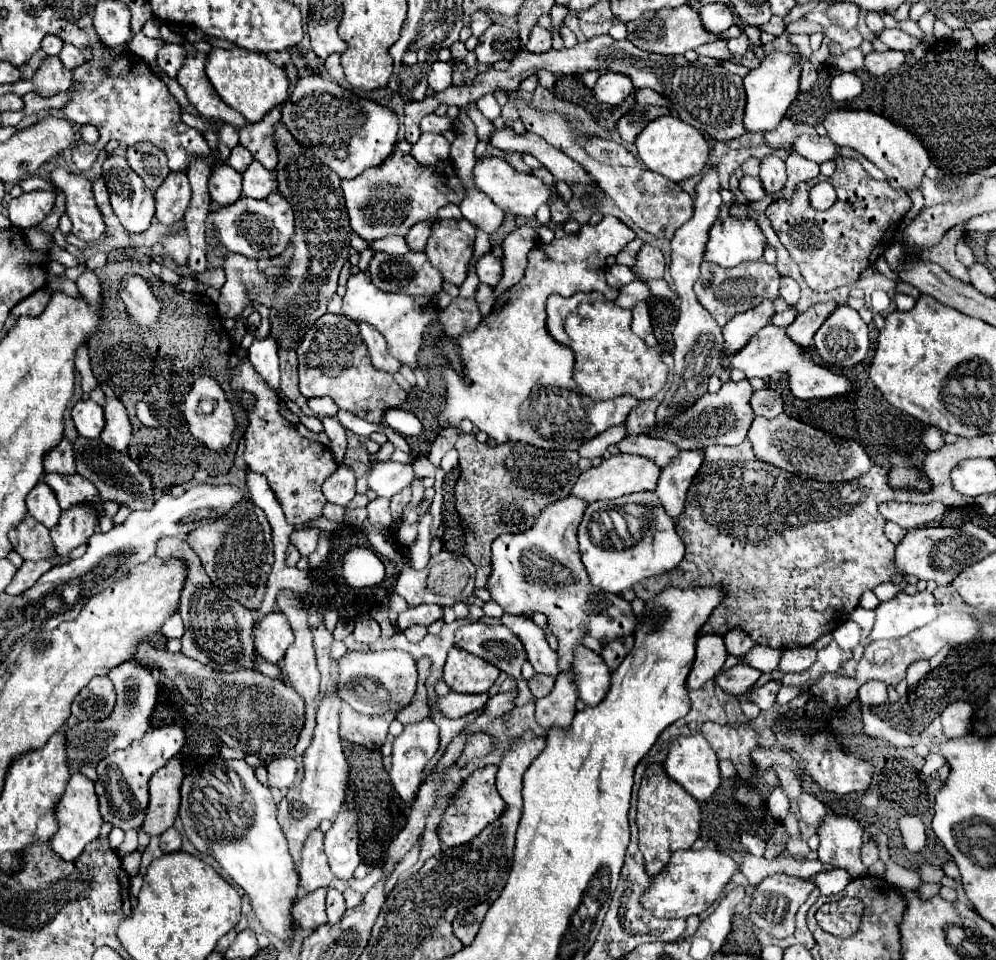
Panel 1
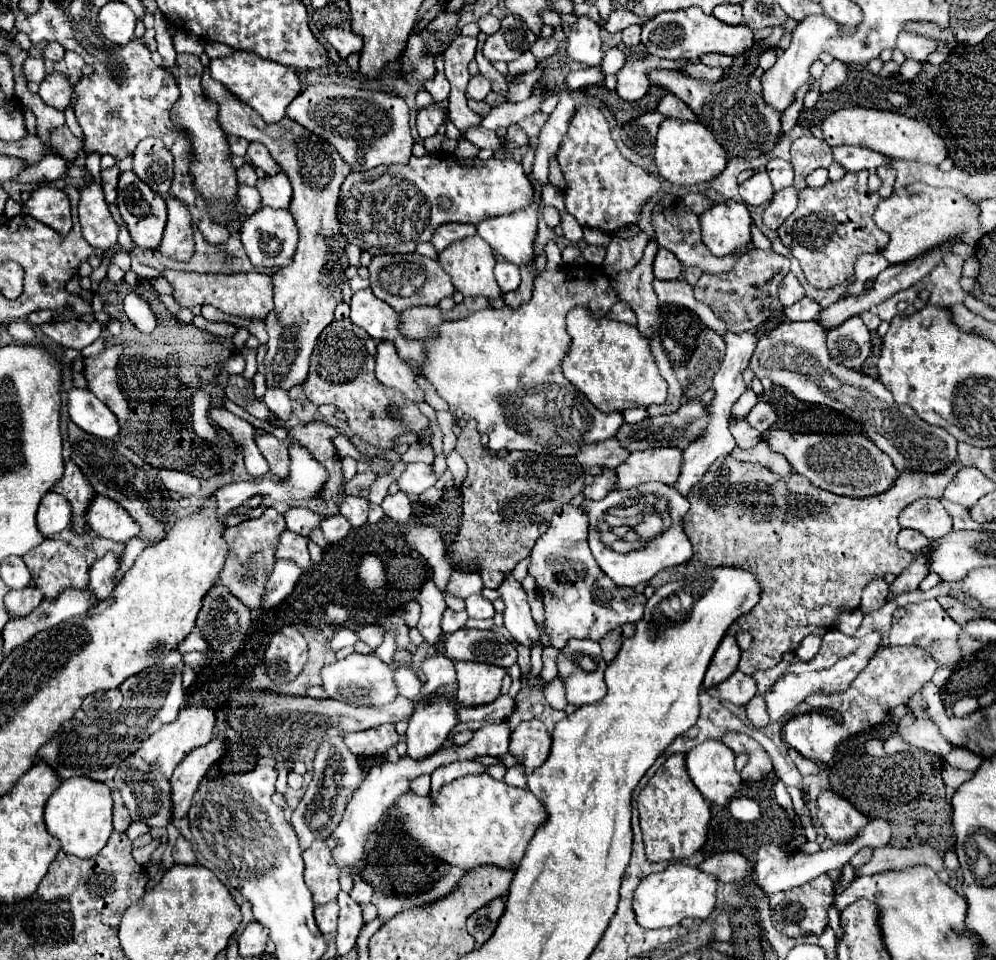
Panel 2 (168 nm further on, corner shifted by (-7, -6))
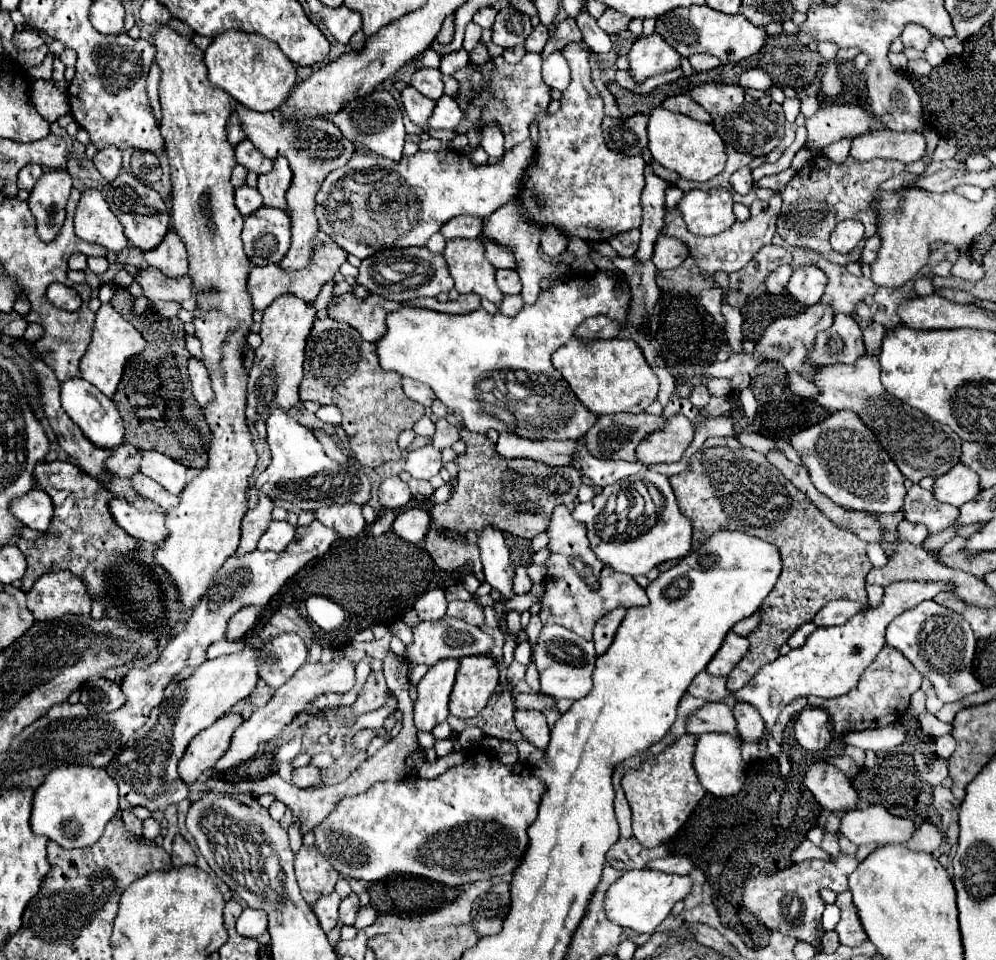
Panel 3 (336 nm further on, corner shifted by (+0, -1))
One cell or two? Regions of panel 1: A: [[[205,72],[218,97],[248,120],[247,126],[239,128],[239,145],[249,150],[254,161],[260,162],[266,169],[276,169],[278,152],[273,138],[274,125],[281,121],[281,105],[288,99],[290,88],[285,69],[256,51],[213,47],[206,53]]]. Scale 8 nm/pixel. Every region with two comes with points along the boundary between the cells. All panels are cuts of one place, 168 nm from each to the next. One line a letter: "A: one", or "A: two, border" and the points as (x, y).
A: two, border (280, 106), (276, 105), (259, 121), (249, 123)

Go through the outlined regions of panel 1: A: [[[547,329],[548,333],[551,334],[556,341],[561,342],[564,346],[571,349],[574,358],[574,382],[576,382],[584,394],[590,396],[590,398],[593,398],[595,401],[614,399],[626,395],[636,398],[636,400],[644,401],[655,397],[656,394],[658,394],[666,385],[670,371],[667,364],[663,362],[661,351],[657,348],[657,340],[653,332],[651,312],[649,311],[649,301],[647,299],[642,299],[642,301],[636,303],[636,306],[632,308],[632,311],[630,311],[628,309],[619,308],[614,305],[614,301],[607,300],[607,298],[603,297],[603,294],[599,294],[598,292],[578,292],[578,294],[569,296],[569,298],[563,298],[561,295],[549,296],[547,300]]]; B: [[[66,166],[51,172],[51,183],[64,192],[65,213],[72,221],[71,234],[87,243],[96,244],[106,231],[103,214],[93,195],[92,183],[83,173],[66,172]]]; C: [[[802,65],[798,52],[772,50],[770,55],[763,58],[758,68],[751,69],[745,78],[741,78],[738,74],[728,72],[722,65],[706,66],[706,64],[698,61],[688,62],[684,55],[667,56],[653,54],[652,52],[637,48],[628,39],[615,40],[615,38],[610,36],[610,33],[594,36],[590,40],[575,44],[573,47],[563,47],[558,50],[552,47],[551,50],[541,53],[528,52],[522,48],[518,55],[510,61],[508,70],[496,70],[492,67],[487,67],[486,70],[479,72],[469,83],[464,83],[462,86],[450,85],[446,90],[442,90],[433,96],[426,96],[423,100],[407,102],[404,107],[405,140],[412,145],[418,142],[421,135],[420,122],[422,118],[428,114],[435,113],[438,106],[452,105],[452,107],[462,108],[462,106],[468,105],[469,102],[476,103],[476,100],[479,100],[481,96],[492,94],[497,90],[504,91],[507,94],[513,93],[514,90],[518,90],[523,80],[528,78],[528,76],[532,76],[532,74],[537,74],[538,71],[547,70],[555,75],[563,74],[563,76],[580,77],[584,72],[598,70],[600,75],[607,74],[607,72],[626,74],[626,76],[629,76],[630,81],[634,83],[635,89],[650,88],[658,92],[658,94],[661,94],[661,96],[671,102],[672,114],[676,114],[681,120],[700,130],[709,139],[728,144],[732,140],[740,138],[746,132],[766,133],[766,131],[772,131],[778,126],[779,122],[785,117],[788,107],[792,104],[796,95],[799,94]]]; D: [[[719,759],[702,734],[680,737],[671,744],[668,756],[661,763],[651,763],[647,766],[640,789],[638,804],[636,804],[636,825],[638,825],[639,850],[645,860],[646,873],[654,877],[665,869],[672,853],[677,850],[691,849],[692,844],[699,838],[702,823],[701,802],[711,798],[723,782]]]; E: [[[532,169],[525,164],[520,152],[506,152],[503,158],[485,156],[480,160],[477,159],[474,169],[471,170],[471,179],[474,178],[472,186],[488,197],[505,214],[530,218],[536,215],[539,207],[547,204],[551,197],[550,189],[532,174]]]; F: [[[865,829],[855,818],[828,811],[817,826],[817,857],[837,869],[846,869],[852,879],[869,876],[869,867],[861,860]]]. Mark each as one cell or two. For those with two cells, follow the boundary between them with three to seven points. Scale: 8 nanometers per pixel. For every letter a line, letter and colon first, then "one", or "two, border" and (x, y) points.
A: two, border (631, 311), (631, 329), (647, 343), (656, 347)
B: one
C: two, border (743, 78), (742, 84), (746, 94), (746, 103), (742, 123), (747, 131)
D: two, border (662, 762), (665, 771), (700, 803)
E: two, border (501, 158), (515, 169), (531, 173)
F: one

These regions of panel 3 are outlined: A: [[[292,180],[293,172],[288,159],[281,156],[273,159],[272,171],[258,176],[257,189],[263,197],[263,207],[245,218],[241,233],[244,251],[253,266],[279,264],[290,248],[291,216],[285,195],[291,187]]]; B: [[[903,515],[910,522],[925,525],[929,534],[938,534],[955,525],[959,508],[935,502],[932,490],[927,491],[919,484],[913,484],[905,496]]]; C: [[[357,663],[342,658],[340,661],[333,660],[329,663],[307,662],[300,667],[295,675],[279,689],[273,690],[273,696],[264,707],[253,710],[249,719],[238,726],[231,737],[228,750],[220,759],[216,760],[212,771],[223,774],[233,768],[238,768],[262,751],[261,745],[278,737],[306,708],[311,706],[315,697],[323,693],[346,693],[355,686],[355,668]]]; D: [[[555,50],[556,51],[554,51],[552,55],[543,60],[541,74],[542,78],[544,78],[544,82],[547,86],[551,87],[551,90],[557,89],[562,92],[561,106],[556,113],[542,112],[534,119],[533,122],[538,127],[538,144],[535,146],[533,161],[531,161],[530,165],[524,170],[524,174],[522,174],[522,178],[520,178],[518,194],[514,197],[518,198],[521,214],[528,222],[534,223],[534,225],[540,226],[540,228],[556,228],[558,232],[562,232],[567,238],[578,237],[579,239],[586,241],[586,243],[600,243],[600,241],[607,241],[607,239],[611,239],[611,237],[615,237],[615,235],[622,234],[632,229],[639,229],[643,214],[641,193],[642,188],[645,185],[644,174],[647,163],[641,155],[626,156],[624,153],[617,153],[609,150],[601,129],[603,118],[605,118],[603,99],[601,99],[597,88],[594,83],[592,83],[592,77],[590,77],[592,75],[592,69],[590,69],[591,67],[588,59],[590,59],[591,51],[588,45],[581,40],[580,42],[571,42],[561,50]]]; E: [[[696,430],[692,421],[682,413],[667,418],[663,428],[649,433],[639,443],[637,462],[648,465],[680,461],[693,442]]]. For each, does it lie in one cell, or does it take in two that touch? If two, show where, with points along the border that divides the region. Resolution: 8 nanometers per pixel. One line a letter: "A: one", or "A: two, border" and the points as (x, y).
A: two, border (263, 206), (268, 205), (282, 208), (288, 213)
B: one
C: one
D: two, border (561, 50), (561, 54), (570, 69), (570, 80), (563, 92)
E: one

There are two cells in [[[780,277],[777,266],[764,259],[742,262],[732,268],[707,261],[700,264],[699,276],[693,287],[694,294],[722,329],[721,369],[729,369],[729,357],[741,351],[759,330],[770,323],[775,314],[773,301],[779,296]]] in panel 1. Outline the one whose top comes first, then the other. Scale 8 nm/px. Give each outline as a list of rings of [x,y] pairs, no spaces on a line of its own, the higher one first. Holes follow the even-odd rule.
[[[764,259],[742,262],[732,268],[702,261],[693,289],[698,302],[706,308],[718,326],[724,327],[736,314],[751,311],[762,301],[775,301],[779,296],[780,277],[777,266]]]
[[[762,301],[751,311],[736,314],[722,329],[723,355],[720,358],[720,368],[729,369],[729,357],[741,351],[748,341],[755,336],[775,314],[773,301]]]

